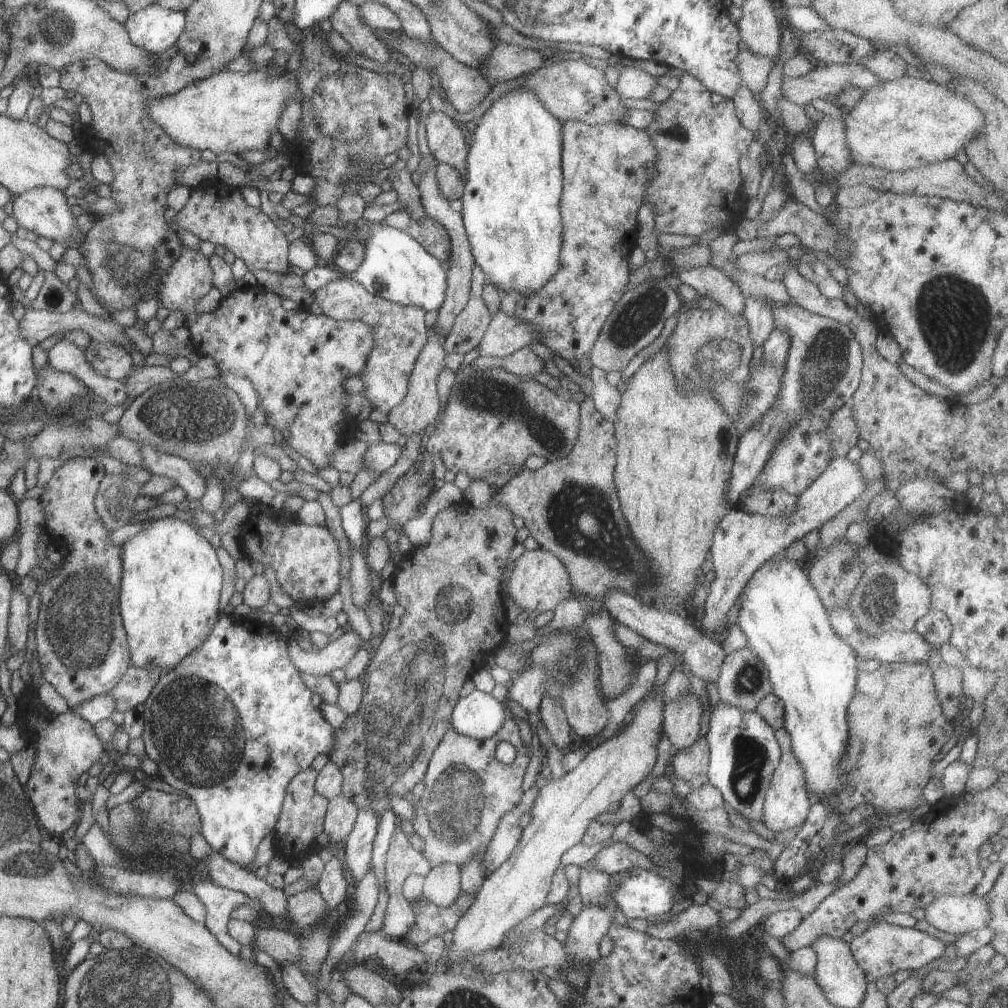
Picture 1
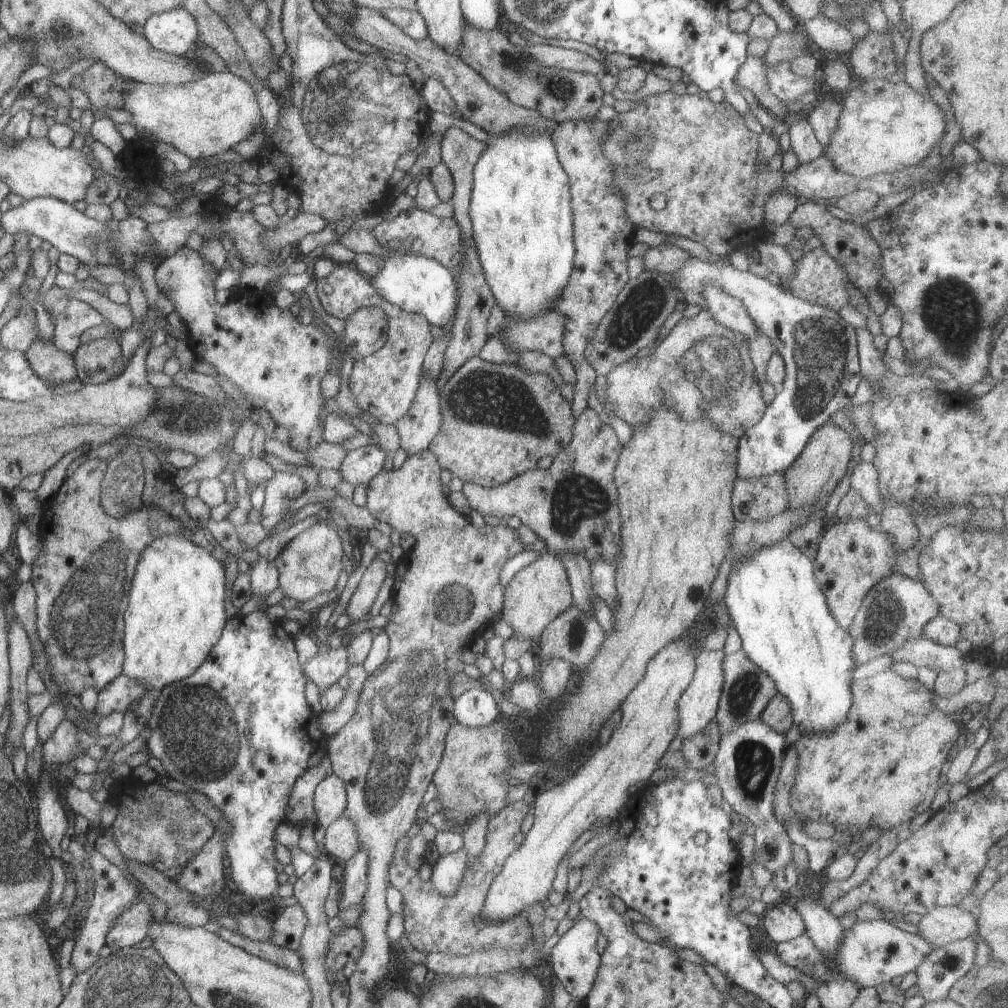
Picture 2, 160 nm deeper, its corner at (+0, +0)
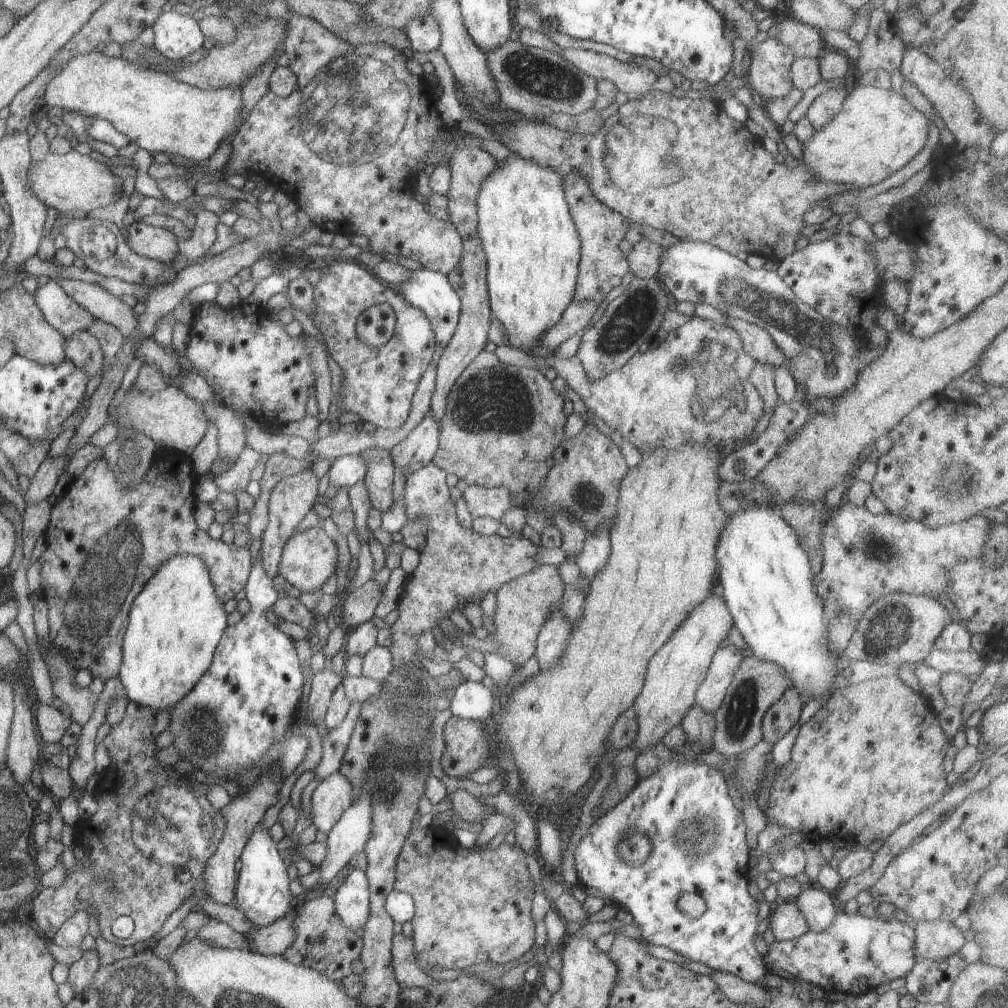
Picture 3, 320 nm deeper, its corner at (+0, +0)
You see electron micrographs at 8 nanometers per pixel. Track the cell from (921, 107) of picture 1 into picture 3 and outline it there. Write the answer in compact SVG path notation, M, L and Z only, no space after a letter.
M873 86L847 93L838 114L802 145L800 162L820 181L871 187L906 166L927 143L929 120L902 93Z

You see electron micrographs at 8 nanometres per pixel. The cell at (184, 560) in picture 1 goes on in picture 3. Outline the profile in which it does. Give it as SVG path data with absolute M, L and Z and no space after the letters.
M178 554L170 557L158 569L134 600L129 614L128 628L124 638L124 664L118 678L125 688L125 697L153 711L169 711L180 703L198 681L205 676L213 664L213 658L220 644L220 636L224 636L226 612L217 597L213 581L209 575L208 564L196 555Z

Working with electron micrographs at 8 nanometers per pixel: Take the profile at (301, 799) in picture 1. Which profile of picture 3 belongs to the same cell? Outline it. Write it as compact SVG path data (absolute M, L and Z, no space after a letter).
M352 700L344 720L332 729L322 741L323 756L314 769L315 781L323 781L327 776L340 770L346 749L348 748L354 727L361 715L361 701Z

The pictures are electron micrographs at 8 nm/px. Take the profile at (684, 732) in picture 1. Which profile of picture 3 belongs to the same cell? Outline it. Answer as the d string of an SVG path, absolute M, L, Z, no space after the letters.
M731 643L720 647L714 653L708 674L695 692L695 702L704 712L714 714L721 705L725 692L744 658L743 653Z

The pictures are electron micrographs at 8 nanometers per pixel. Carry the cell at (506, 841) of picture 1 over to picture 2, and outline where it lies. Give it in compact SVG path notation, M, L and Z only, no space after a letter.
M524 800L514 802L492 816L487 826L487 841L484 850L479 854L476 864L464 872L461 887L450 898L441 897L434 890L430 880L422 880L415 868L406 862L406 848L410 844L408 837L396 842L394 858L388 866L388 880L404 898L404 929L412 946L425 954L440 952L451 955L470 955L482 950L510 950L510 948L526 948L533 938L533 930L526 913L514 915L499 923L487 923L483 917L483 906L490 885L503 869L505 860L518 850L524 834L520 829L523 818L531 811L531 805Z

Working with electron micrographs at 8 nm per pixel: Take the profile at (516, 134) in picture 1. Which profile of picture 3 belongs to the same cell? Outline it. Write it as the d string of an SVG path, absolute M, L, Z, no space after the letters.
M512 153L504 162L499 162L498 168L482 181L482 186L477 198L478 226L477 231L483 244L487 258L487 291L493 318L502 323L505 328L506 338L511 347L522 349L524 352L532 350L534 346L540 345L542 335L550 327L553 327L563 315L566 307L573 301L577 285L577 274L581 259L581 238L574 224L569 204L566 202L563 180L565 178L555 172L554 169L544 168L532 161L522 158L519 154Z

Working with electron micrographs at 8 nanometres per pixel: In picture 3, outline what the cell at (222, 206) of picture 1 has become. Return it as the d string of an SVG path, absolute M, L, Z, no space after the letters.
M137 221L126 227L128 230L126 238L128 238L129 245L142 257L172 263L176 254L180 252L177 238L167 229Z

